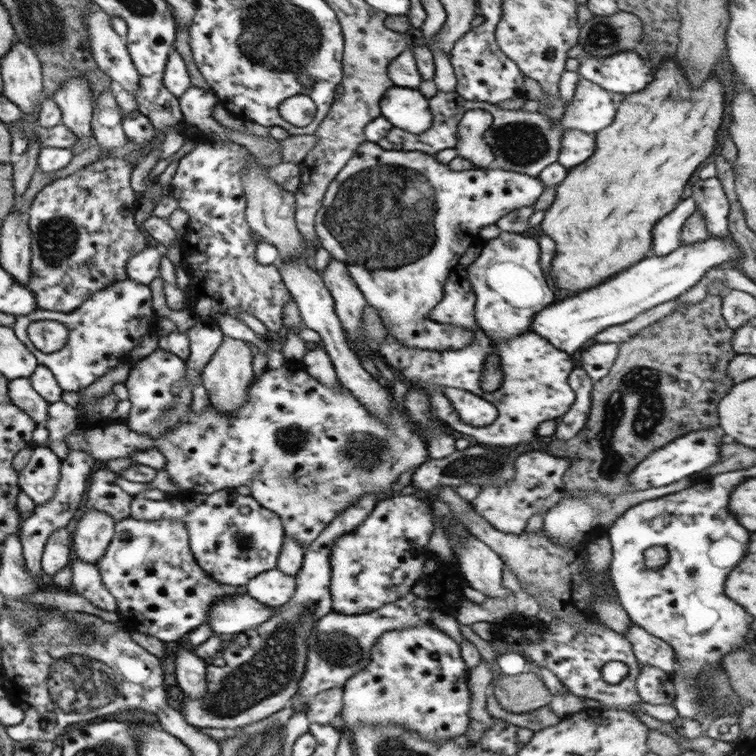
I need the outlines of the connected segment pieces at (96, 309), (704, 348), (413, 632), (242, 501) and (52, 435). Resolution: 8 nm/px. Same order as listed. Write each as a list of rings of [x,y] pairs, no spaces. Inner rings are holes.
[[[132,279],[112,283],[105,289],[95,292],[78,309],[69,313],[36,309],[29,318],[16,317],[12,327],[15,334],[38,359],[38,364],[52,371],[55,381],[64,392],[84,392],[97,378],[111,371],[120,363],[132,363],[130,351],[138,345],[146,334],[152,333],[158,314],[153,306],[153,296],[149,285]],[[36,320],[57,320],[69,330],[65,346],[52,353],[44,353],[32,345],[27,322]]]
[[[707,295],[702,302],[698,304],[680,304],[672,314],[664,317],[662,320],[647,326],[638,334],[633,336],[626,342],[618,343],[619,353],[608,371],[608,374],[599,381],[593,383],[593,390],[591,392],[591,409],[588,415],[587,423],[584,428],[570,440],[558,440],[553,438],[547,450],[548,454],[552,454],[558,458],[565,458],[570,461],[571,466],[565,470],[563,481],[565,490],[570,491],[574,496],[580,494],[587,495],[588,493],[602,493],[618,495],[626,494],[627,492],[638,491],[633,490],[633,486],[628,482],[628,475],[634,470],[637,464],[640,464],[644,458],[648,456],[653,450],[658,450],[661,446],[667,445],[669,442],[680,438],[682,435],[690,434],[694,430],[702,430],[703,428],[711,428],[719,426],[718,403],[729,391],[735,386],[733,379],[727,374],[729,362],[738,355],[733,349],[733,336],[735,330],[730,328],[722,316],[721,311],[722,297]]]
[[[424,625],[380,635],[368,667],[344,684],[341,716],[350,727],[400,725],[428,741],[462,739],[469,727],[471,694],[461,646],[437,627]]]
[[[223,488],[203,496],[196,492],[178,492],[163,500],[136,496],[131,500],[131,517],[145,521],[184,521],[195,561],[212,580],[221,585],[244,588],[251,578],[276,569],[285,539],[281,518],[275,512],[260,506],[251,494],[240,495],[235,488]],[[264,550],[268,552],[266,558],[262,558]]]
[[[63,401],[50,403],[49,419],[44,426],[49,432],[49,447],[63,460],[66,458],[69,446],[65,436],[72,434],[79,426],[77,420],[79,414],[76,408]]]

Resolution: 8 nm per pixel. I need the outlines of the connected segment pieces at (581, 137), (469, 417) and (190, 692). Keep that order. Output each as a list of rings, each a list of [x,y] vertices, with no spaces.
[[[564,130],[558,162],[571,169],[587,161],[594,154],[596,142],[594,134],[582,130]]]
[[[442,388],[441,393],[449,406],[454,407],[458,418],[466,424],[483,427],[492,424],[498,416],[497,408],[487,400],[456,388]]]
[[[173,649],[177,682],[189,698],[200,698],[208,692],[206,668],[208,663],[195,655],[194,649]]]

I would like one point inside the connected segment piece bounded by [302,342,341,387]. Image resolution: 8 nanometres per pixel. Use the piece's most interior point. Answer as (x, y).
(317, 362)

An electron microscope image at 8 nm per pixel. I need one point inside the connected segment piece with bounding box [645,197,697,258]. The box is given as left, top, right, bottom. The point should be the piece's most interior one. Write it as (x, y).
(667, 237)

